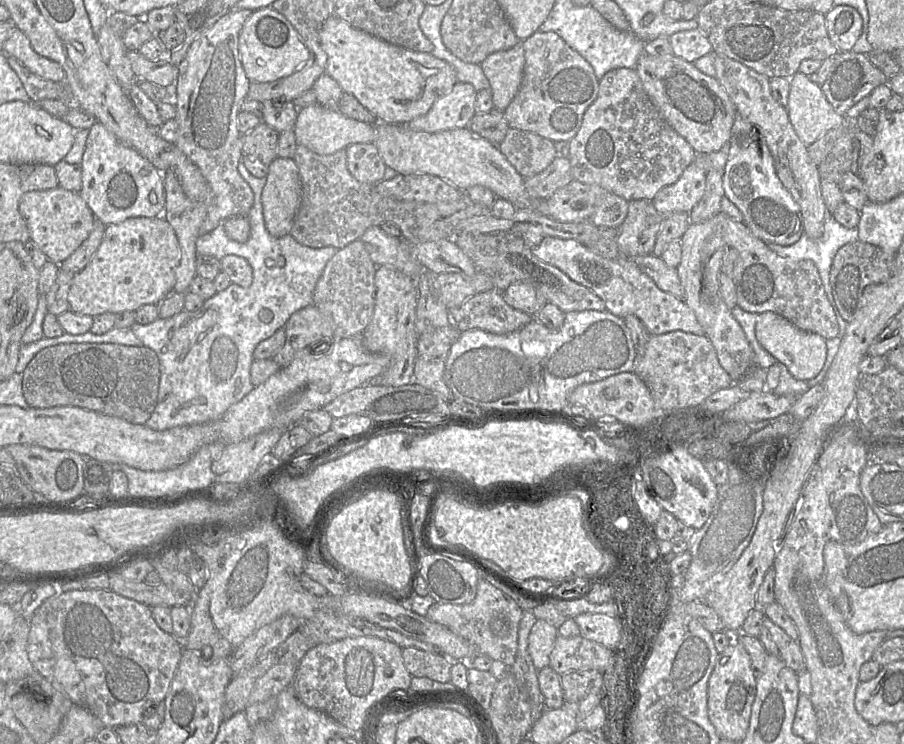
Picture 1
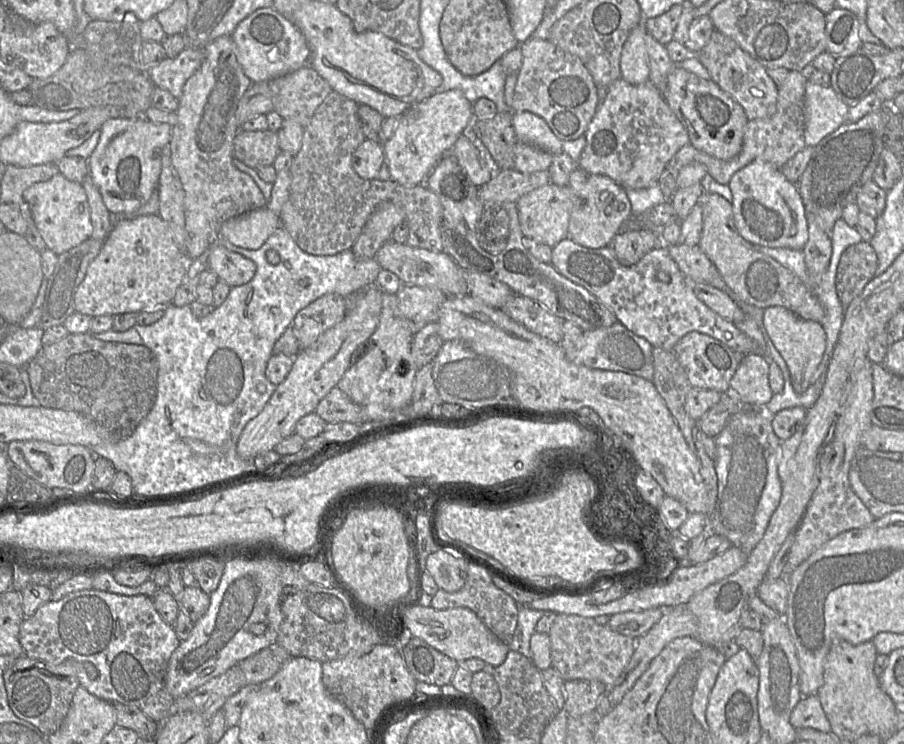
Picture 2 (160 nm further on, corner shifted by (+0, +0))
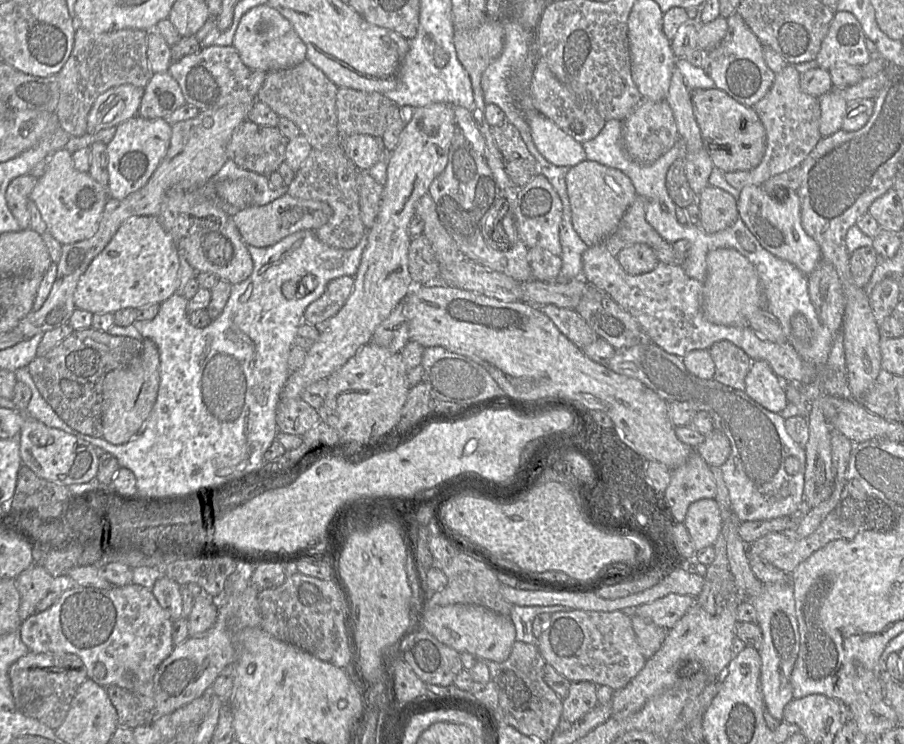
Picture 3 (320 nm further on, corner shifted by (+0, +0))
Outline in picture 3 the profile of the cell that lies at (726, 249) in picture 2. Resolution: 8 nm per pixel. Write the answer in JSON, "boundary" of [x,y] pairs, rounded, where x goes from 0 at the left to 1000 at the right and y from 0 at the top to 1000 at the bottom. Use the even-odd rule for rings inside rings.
{"boundary":[[[782,250],[772,263],[774,304],[782,313],[792,313],[809,304],[817,292],[815,269],[802,255]]]}

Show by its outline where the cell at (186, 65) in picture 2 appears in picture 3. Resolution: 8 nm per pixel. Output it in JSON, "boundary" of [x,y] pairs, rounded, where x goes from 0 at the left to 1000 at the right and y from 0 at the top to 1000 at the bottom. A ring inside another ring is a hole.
{"boundary":[[[257,60],[225,63],[219,71],[191,82],[186,98],[197,110],[205,137],[221,149],[252,140],[279,140],[295,99],[271,89]]]}

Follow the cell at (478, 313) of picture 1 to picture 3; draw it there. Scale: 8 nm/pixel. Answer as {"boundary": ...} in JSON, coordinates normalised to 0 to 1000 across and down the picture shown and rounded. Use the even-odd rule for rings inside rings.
{"boundary":[[[604,409],[598,418],[610,429],[618,445],[640,468],[646,468],[663,453],[647,430],[634,415]]]}

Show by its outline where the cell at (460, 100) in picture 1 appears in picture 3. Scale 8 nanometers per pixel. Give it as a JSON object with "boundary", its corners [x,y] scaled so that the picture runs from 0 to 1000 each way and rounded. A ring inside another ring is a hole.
{"boundary":[[[479,138],[459,145],[438,199],[429,206],[428,241],[419,284],[414,302],[407,309],[407,324],[392,371],[390,391],[378,414],[355,438],[354,452],[340,470],[335,491],[321,500],[311,535],[332,535],[340,519],[362,509],[378,493],[400,465],[410,460],[415,442],[457,388],[451,363],[451,335],[456,320],[452,300],[462,269],[473,259],[476,247],[494,220],[504,172],[500,140]]]}

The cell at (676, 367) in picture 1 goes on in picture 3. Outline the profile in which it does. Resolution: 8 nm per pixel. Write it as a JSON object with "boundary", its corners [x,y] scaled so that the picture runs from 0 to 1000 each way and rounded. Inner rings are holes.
{"boundary":[[[795,458],[783,469],[791,489],[789,509],[817,526],[824,524],[824,505],[833,484],[808,458]]]}

